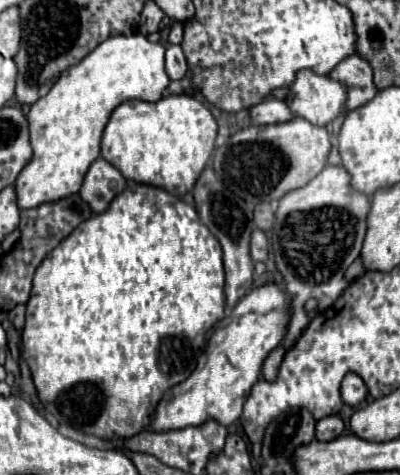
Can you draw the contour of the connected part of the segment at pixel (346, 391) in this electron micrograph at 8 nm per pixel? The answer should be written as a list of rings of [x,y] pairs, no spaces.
[[[347,373],[341,381],[341,399],[351,405],[357,407],[361,405],[361,401],[367,397],[367,385],[363,383],[363,379],[357,373]]]

